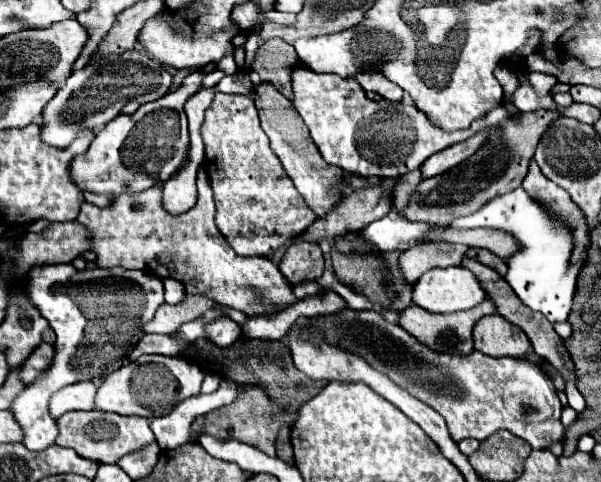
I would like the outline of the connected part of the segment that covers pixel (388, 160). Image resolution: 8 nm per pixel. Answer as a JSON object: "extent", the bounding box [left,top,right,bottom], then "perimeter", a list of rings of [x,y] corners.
{"extent":[292,65,506,177],"perimeter":[[[306,65],[292,69],[294,107],[310,129],[314,143],[322,157],[338,165],[344,171],[374,177],[398,177],[420,167],[430,155],[446,149],[452,143],[472,137],[476,131],[502,123],[506,119],[506,107],[492,109],[486,119],[472,123],[466,131],[440,131],[436,123],[428,123],[428,115],[392,101],[372,101],[354,77],[340,77],[336,73],[314,73]]]}

